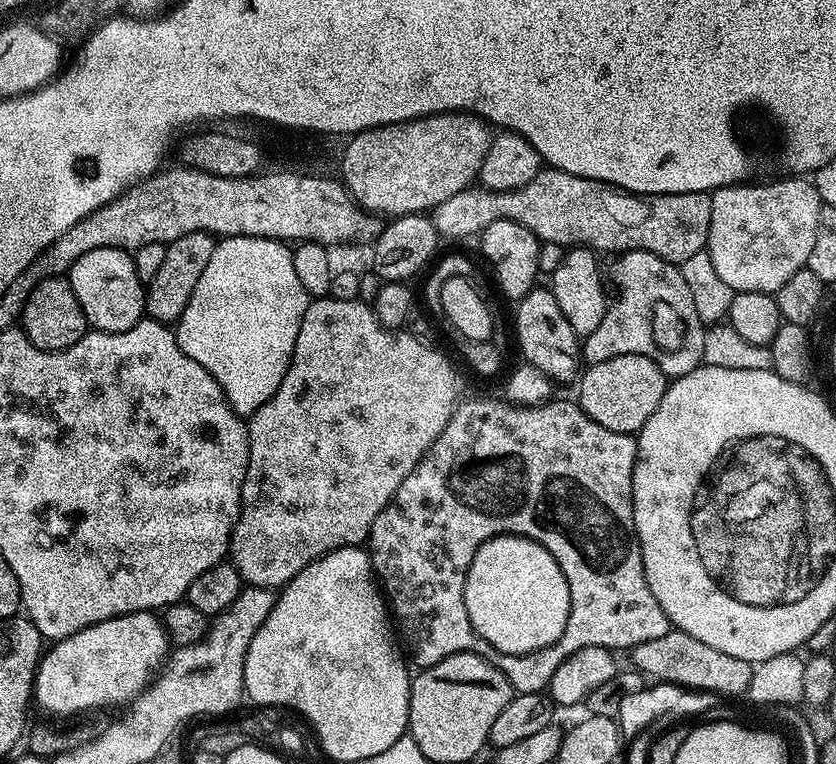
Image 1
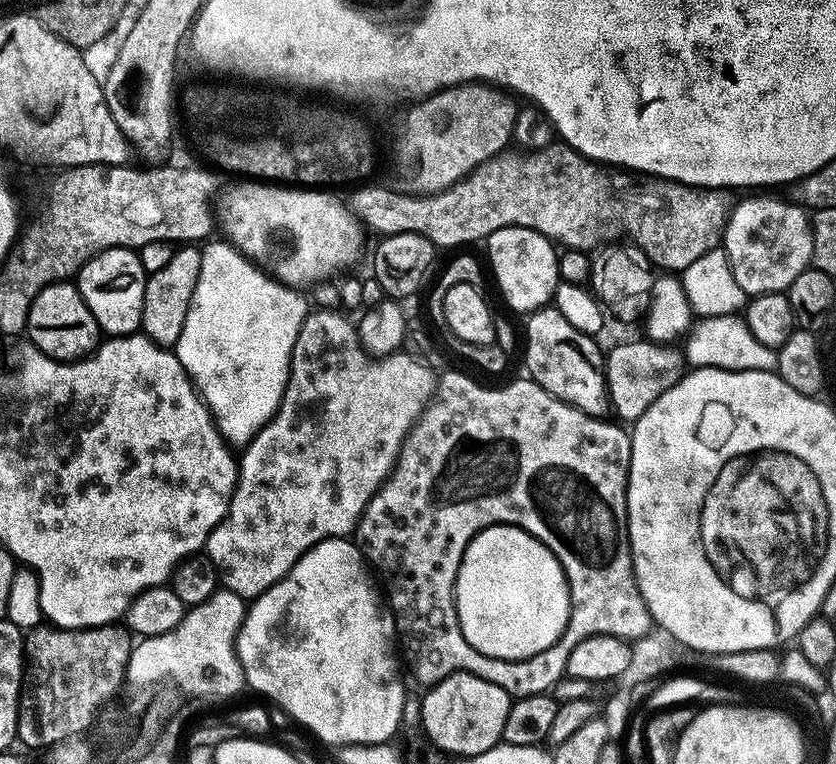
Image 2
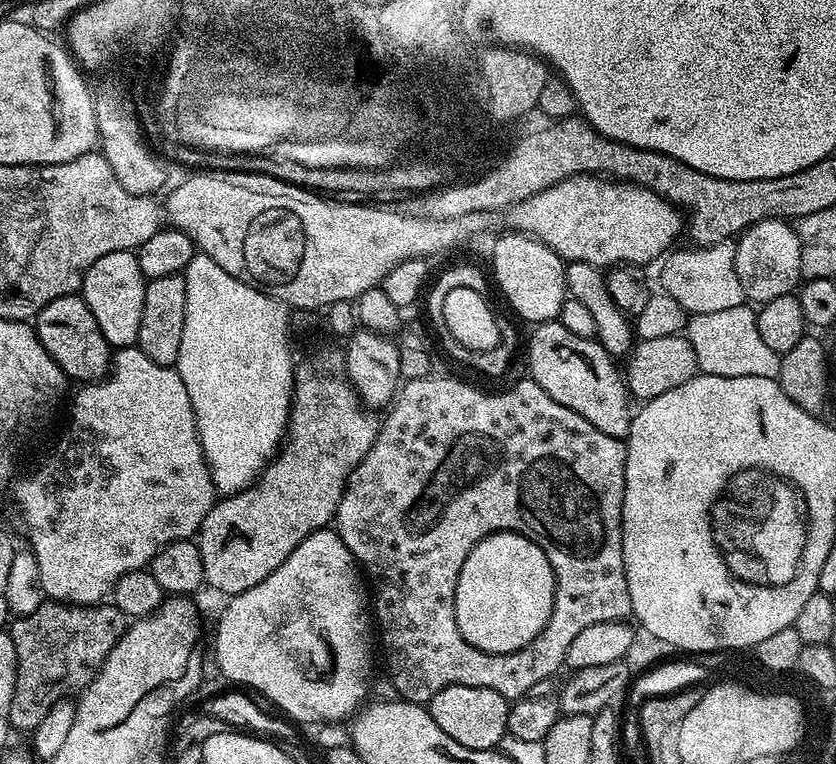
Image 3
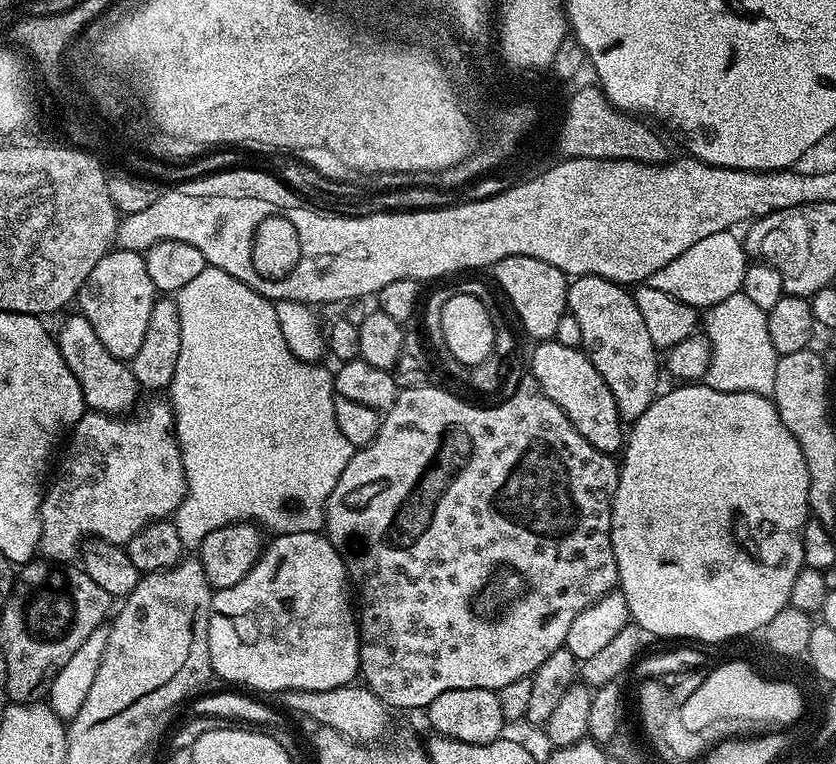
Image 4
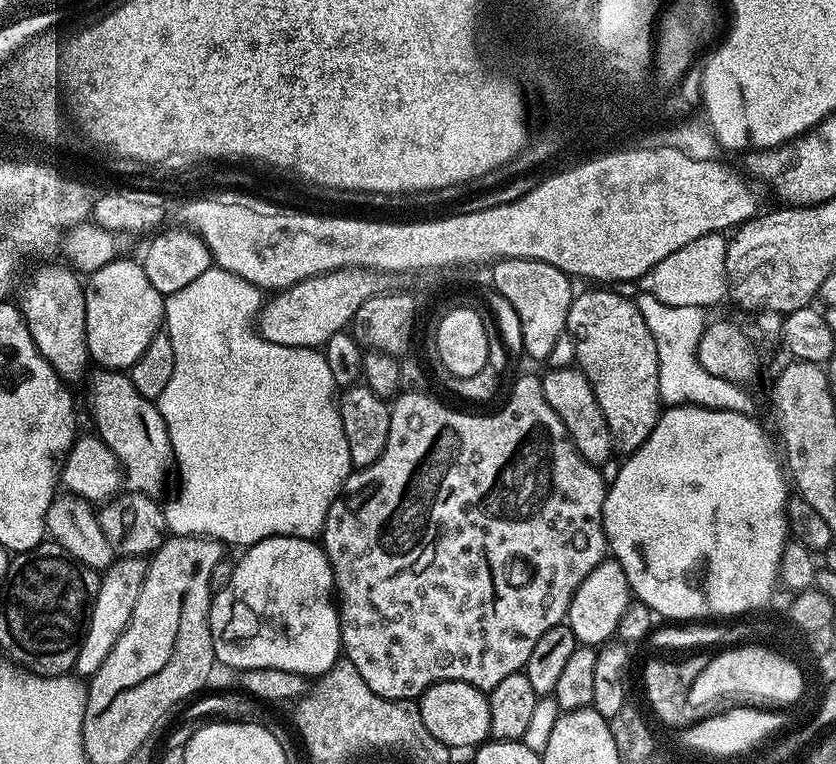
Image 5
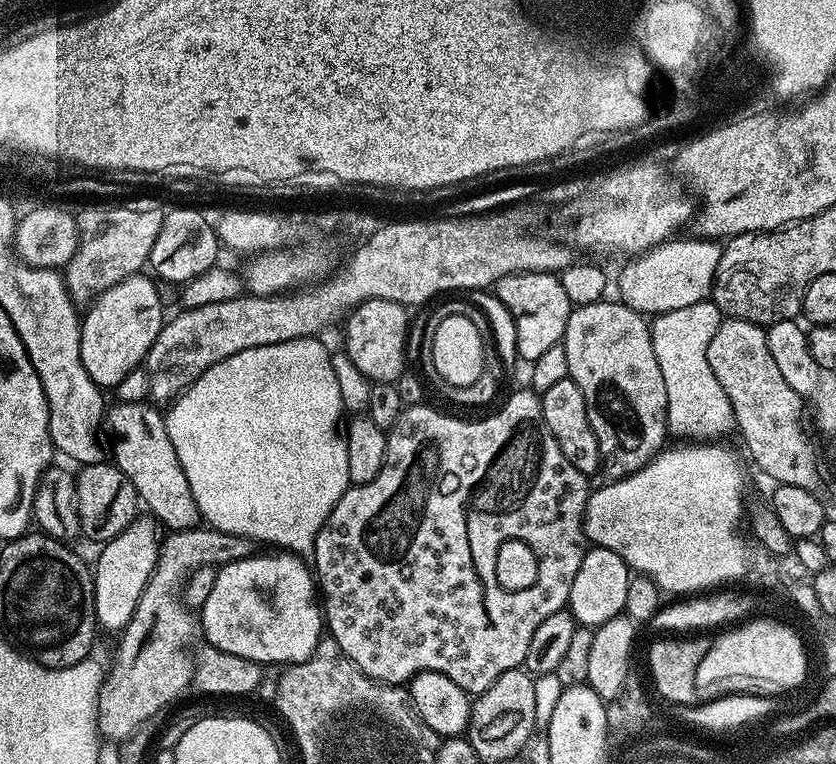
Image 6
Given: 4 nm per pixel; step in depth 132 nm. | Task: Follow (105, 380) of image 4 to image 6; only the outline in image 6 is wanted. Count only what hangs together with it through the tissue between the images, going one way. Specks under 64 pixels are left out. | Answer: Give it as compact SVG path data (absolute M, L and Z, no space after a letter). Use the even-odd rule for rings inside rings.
M120 400L109 407L106 412L106 428L112 431L112 456L117 468L130 478L139 503L149 508L147 510L165 529L181 532L187 528L195 528L201 523L200 511L190 494L190 486L186 482L186 470L182 470L182 462L178 462L178 454L174 450L174 442L170 442L170 434L164 425L164 416L156 408L151 408L148 402L128 402Z

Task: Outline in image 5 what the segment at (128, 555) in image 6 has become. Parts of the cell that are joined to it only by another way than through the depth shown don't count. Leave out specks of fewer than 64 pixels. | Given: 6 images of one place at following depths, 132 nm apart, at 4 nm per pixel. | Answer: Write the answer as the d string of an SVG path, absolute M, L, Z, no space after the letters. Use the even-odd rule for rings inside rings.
M121 557L113 561L111 567L105 569L101 575L98 596L91 608L88 625L81 636L78 654L75 656L73 673L77 677L84 680L92 677L110 654L114 642L124 632L133 613L134 604L137 602L138 590L144 581L146 568L147 561L141 557Z

